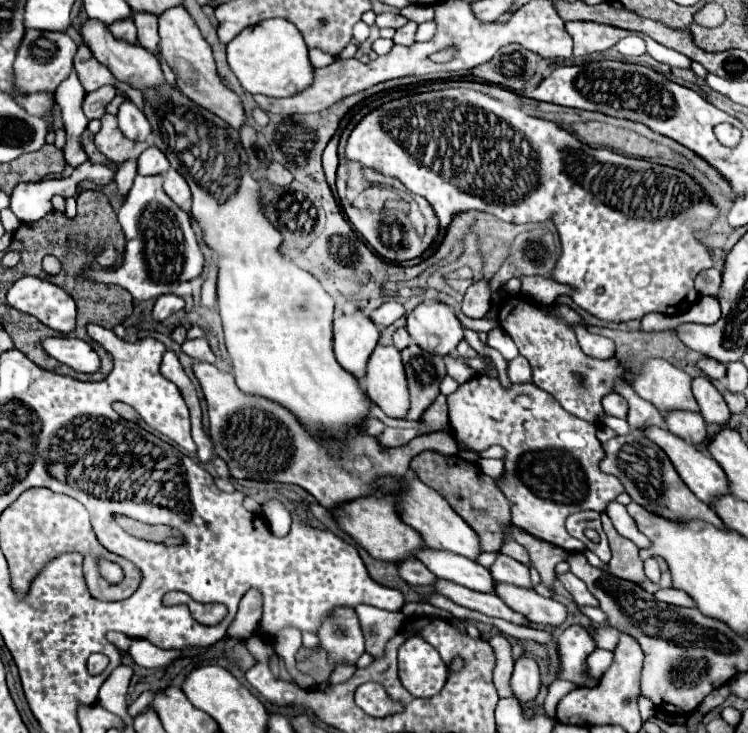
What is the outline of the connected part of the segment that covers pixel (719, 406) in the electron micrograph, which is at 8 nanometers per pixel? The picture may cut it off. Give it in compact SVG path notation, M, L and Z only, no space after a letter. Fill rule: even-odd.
M700 376L700 378L694 378L692 380L692 392L694 392L694 398L700 406L700 414L704 416L704 420L708 424L718 424L718 426L726 426L728 420L730 420L730 410L722 398L722 394L714 388L714 384Z

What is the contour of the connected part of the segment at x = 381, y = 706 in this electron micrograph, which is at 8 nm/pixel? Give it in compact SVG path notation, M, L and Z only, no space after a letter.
M364 683L355 692L356 704L370 716L386 716L394 712L394 702L378 683Z

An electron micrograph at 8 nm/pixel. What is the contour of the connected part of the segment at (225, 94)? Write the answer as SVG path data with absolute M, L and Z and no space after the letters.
M182 6L164 10L160 16L160 22L158 22L158 30L160 30L160 48L158 50L160 50L162 58L168 62L168 66L176 72L176 82L178 82L180 92L186 94L194 104L210 110L212 114L216 114L218 118L228 122L232 128L240 128L246 120L242 102L232 90L228 90L220 82L218 74L216 74L212 48L202 38L200 30L194 24L194 20L190 18L190 14Z

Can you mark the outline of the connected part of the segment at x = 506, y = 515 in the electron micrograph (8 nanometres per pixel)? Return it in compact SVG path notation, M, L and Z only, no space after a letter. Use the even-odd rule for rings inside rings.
M422 452L418 454L412 462L410 462L410 470L432 490L436 490L440 496L446 498L446 502L456 510L456 514L460 514L480 536L482 540L482 550L484 552L496 552L502 548L502 544L512 538L516 542L520 542L528 554L530 560L534 562L536 570L542 576L542 582L549 588L552 588L556 574L554 574L554 566L562 560L566 560L568 552L564 552L562 548L550 546L548 542L542 542L538 538L534 538L532 534L526 534L526 530L516 528L510 520L510 502L508 498L502 494L502 490L498 490L498 484L486 476L480 466L476 462L468 462L460 456L444 456L440 452Z

